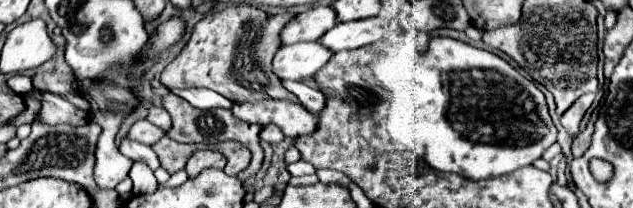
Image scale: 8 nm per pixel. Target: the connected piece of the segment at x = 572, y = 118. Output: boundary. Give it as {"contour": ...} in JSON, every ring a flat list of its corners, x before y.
{"contour":[[593,93,583,95,581,99,577,99,577,103,573,103,573,107,569,107,569,111,565,111,565,113,561,115,561,125,563,125,571,135,577,135,579,123,581,123,581,119,583,119,585,111,591,107,593,97,595,97]]}

